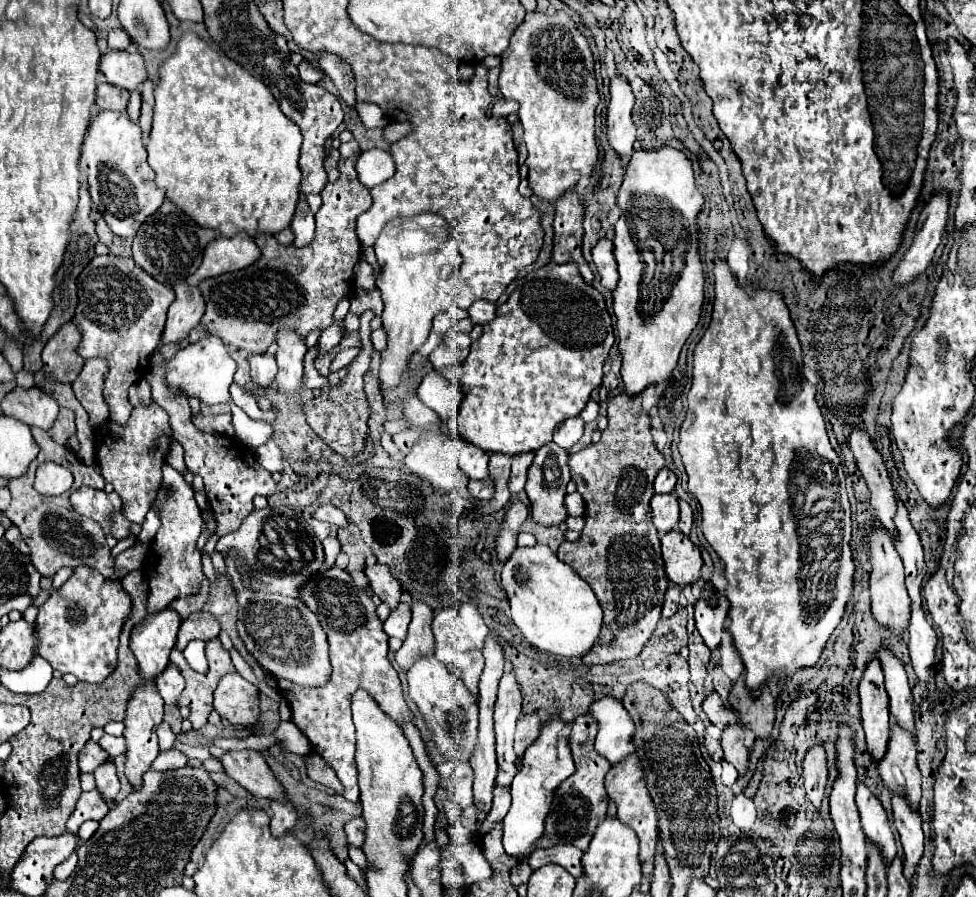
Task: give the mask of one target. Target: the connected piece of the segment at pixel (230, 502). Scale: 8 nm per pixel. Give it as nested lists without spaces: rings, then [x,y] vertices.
[[[165,363],[163,365],[153,365],[149,367],[149,371],[145,373],[145,379],[151,385],[153,391],[153,401],[163,407],[169,415],[169,423],[171,423],[171,431],[173,431],[173,439],[179,441],[185,449],[185,465],[191,473],[201,475],[203,483],[205,483],[205,493],[209,499],[209,505],[215,513],[215,521],[217,521],[217,529],[215,535],[223,537],[231,531],[235,531],[241,521],[247,517],[249,511],[253,511],[253,497],[255,495],[273,495],[277,491],[275,481],[271,479],[271,473],[265,471],[259,463],[257,463],[257,455],[251,447],[247,447],[245,443],[237,441],[237,439],[229,439],[229,437],[221,437],[221,435],[209,435],[203,433],[199,427],[193,425],[191,421],[192,410],[188,399],[185,397],[177,397],[173,393],[169,393],[169,389],[165,389]]]

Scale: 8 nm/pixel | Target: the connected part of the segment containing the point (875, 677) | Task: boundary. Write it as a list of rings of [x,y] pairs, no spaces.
[[[877,659],[867,665],[867,671],[859,685],[861,695],[861,719],[867,735],[867,751],[875,763],[887,753],[889,743],[889,697],[883,685],[883,671]]]

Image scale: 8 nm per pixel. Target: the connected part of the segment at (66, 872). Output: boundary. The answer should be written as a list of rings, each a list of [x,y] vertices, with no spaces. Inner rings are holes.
[[[73,853],[67,861],[63,861],[61,865],[57,865],[55,869],[53,869],[53,877],[55,879],[61,879],[61,881],[65,881],[69,875],[71,875],[71,871],[75,869],[75,865],[77,865],[77,855]]]

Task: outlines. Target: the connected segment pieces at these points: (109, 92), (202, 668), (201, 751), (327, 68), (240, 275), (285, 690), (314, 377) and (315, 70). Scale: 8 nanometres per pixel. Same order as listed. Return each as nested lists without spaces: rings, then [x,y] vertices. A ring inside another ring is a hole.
[[[99,85],[97,87],[97,101],[95,101],[95,113],[97,111],[125,111],[129,101],[129,91],[113,85]]]
[[[191,641],[183,651],[187,663],[199,673],[207,671],[207,659],[205,659],[205,649],[203,647],[205,647],[205,641]]]
[[[175,743],[175,749],[185,753],[189,759],[199,759],[199,761],[211,759],[209,749],[205,749],[205,747],[189,747],[189,745],[183,745],[183,743]]]
[[[319,53],[319,67],[331,77],[347,105],[355,105],[355,77],[349,63],[333,53]]]
[[[357,157],[341,159],[339,179],[323,187],[323,205],[315,215],[317,229],[309,245],[285,247],[275,237],[261,235],[255,241],[261,249],[261,259],[255,265],[199,283],[205,299],[201,325],[207,333],[217,335],[223,343],[235,345],[245,353],[261,353],[275,343],[277,329],[281,327],[293,327],[307,337],[311,329],[325,329],[333,323],[333,311],[351,293],[353,267],[361,259],[361,241],[355,233],[355,223],[371,207],[369,189],[357,181]]]
[[[337,567],[325,569],[317,573],[317,577],[311,577],[305,587],[301,587],[301,599],[319,617],[321,627],[329,637],[331,679],[329,685],[321,689],[309,689],[279,679],[279,689],[291,705],[291,721],[309,739],[313,751],[329,763],[329,767],[337,773],[339,781],[343,783],[343,797],[347,801],[359,801],[357,769],[353,765],[355,729],[351,719],[351,695],[357,689],[365,689],[379,703],[379,707],[397,723],[413,719],[413,715],[403,699],[397,671],[387,659],[389,637],[383,631],[383,623],[375,615],[373,601],[365,591],[353,585],[351,575]]]
[[[318,345],[307,351],[307,357],[305,357],[305,375],[303,375],[303,385],[307,385],[309,389],[323,389],[327,385],[327,379],[319,375],[319,371],[315,369],[313,361],[318,354]]]
[[[303,61],[303,63],[299,65],[299,73],[301,73],[301,79],[307,81],[307,83],[319,83],[319,81],[325,77],[325,73],[323,73],[319,67],[311,65],[309,61]]]

